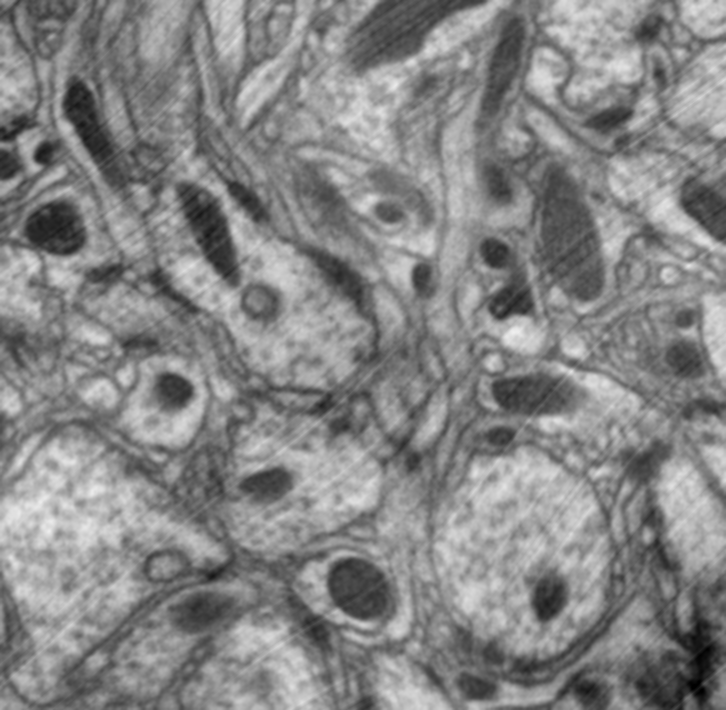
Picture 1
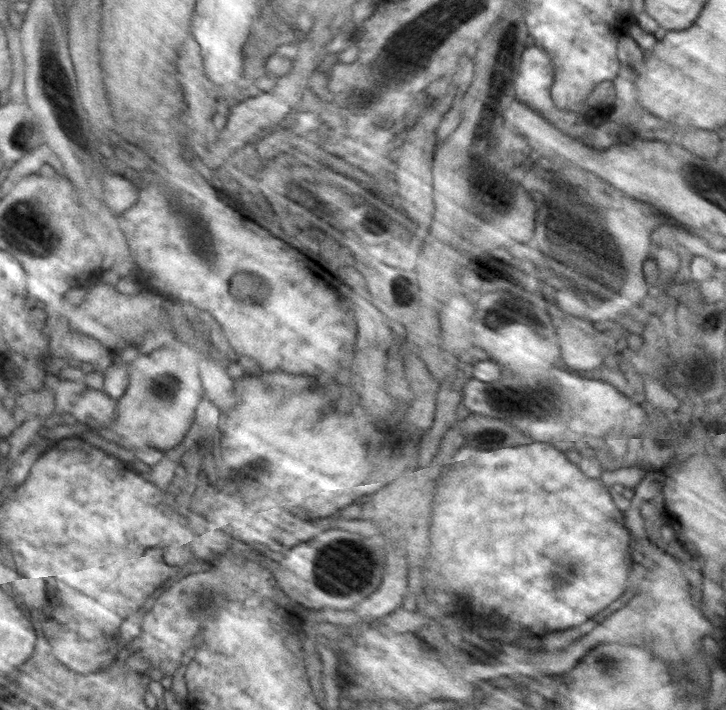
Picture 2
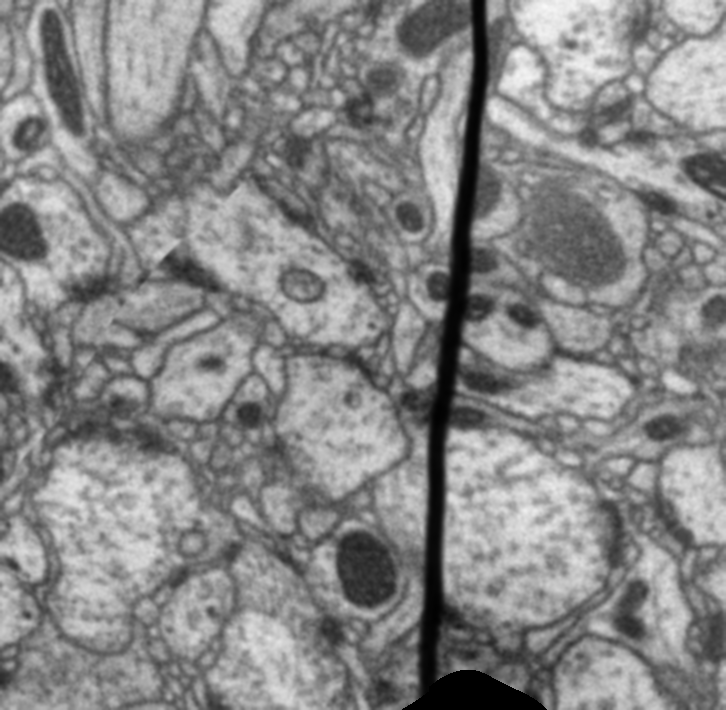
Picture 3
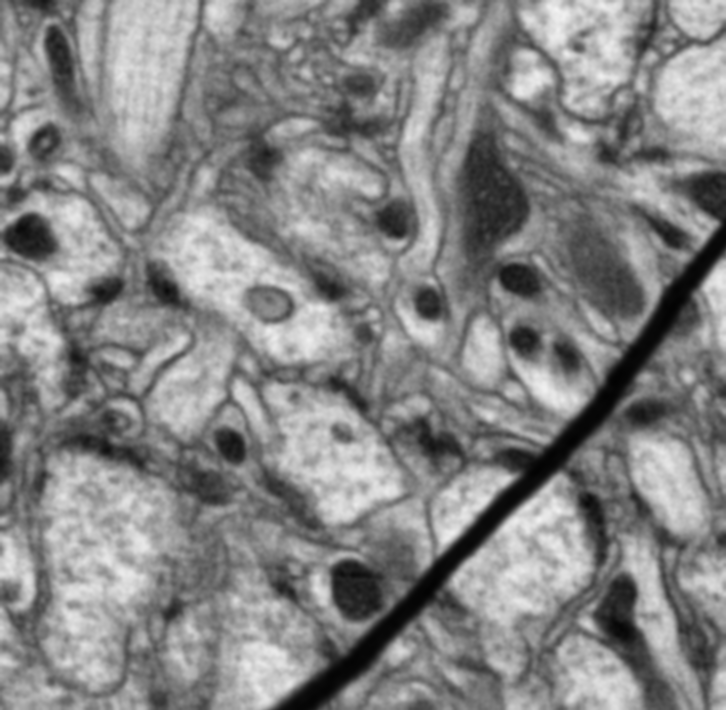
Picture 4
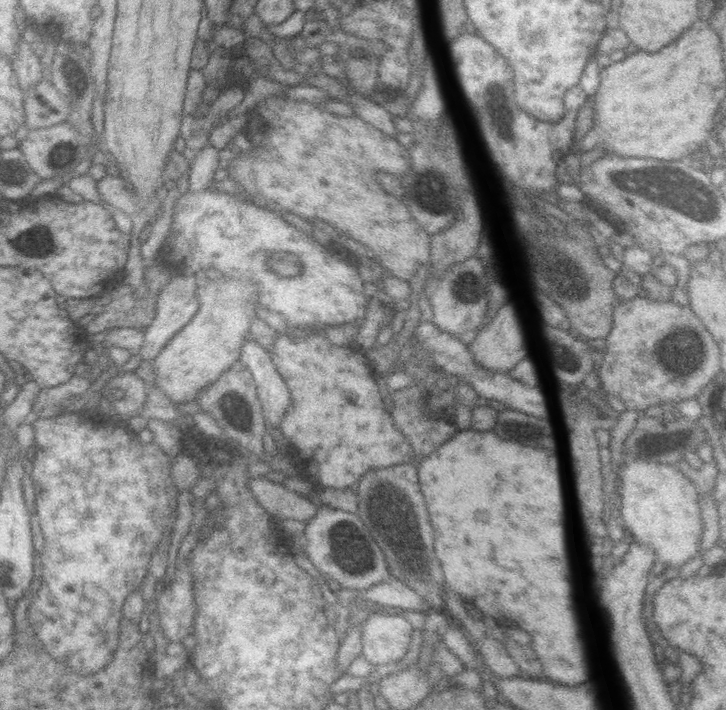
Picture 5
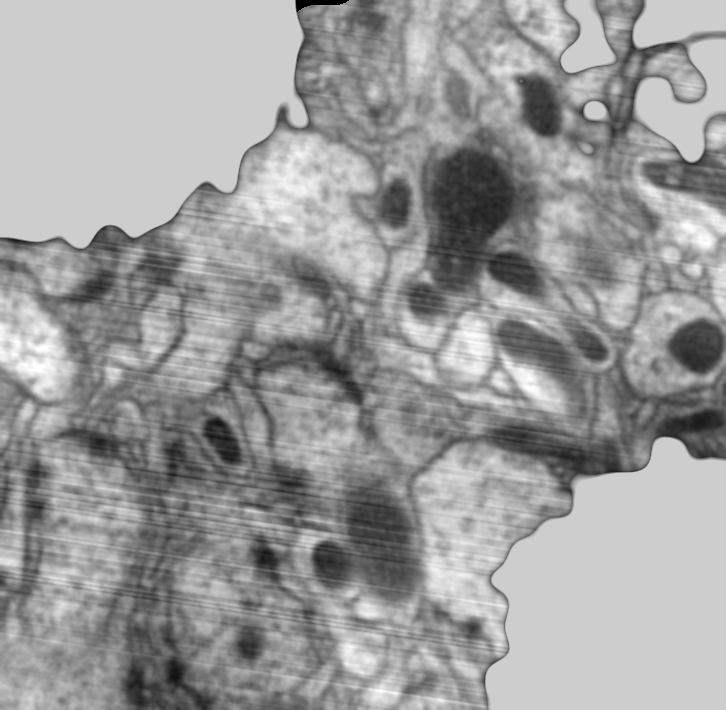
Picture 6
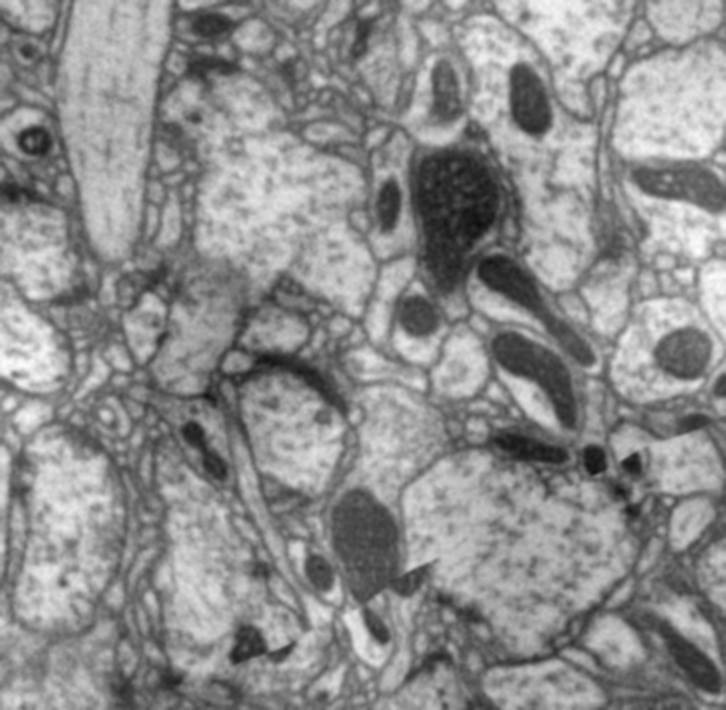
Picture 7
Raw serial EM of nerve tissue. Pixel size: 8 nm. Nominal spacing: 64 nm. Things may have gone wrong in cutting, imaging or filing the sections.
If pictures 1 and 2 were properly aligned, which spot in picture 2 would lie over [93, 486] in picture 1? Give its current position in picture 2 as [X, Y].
[94, 491]

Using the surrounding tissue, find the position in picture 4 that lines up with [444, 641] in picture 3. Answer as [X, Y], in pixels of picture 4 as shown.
[441, 617]

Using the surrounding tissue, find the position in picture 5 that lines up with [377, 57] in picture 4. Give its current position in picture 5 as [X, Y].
[385, 26]

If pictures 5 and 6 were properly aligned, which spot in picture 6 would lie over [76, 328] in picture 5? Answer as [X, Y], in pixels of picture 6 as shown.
[68, 336]

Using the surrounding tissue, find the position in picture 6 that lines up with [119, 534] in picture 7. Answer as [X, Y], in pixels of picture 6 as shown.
[134, 537]

